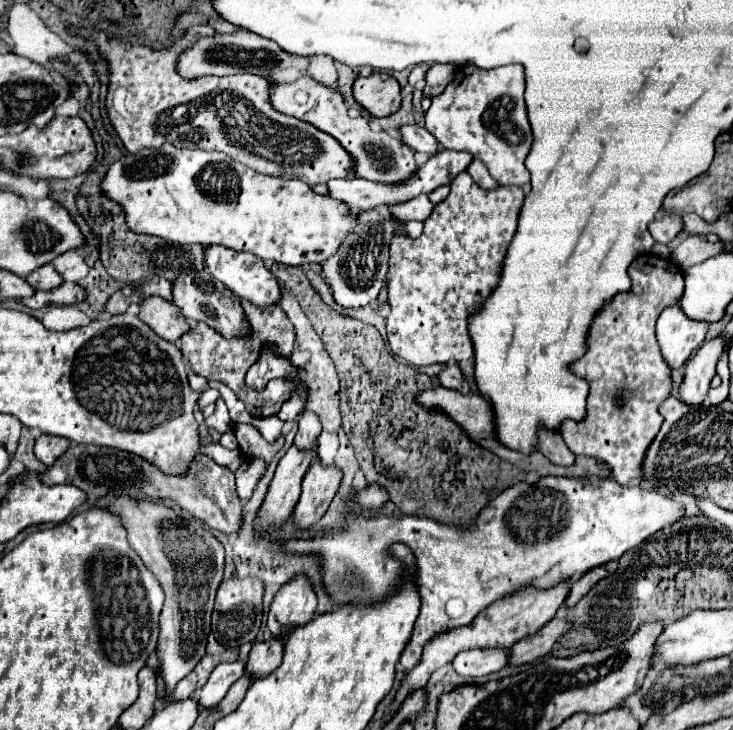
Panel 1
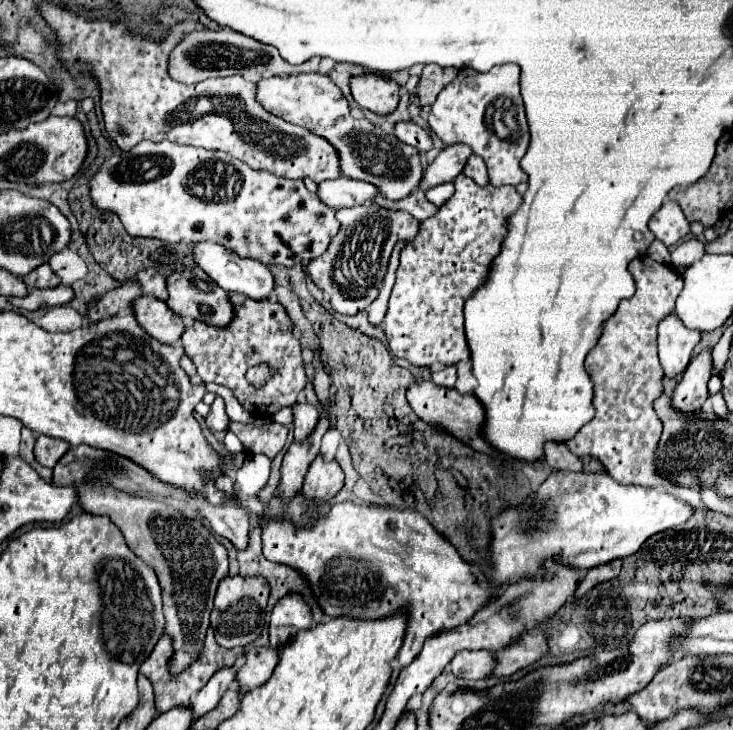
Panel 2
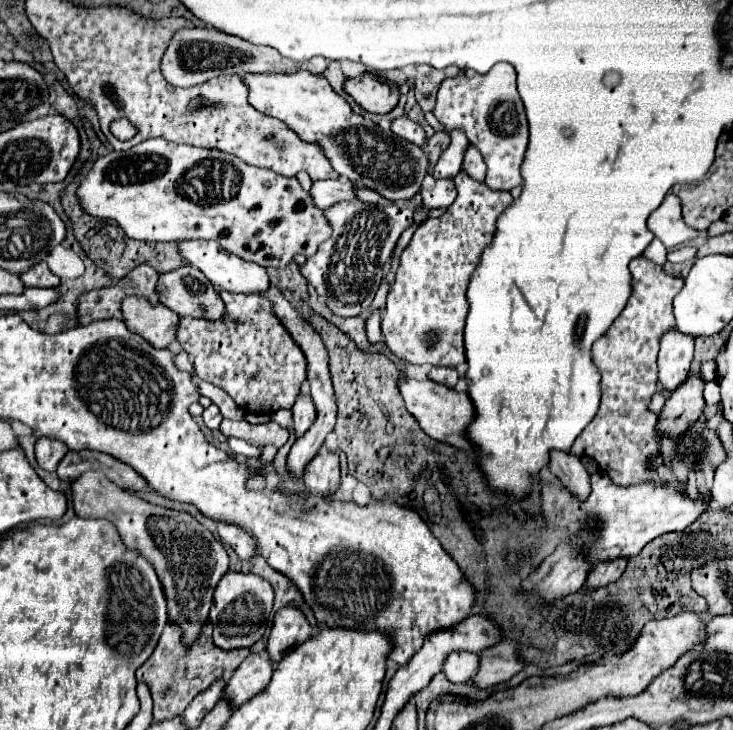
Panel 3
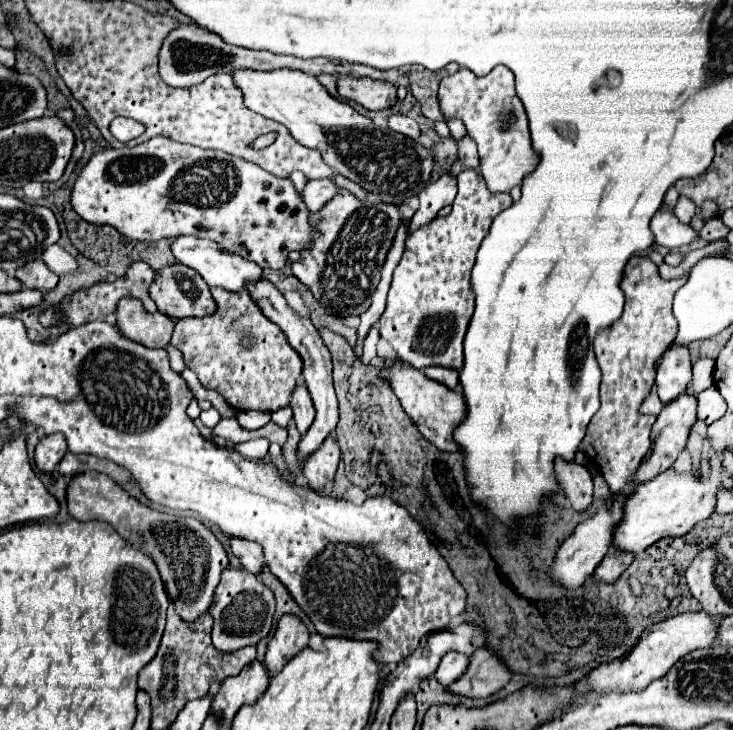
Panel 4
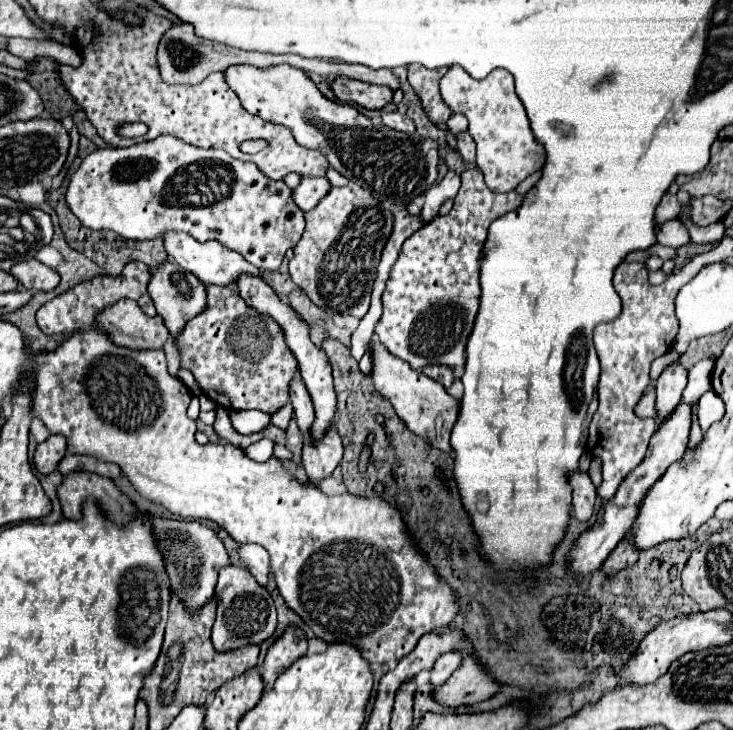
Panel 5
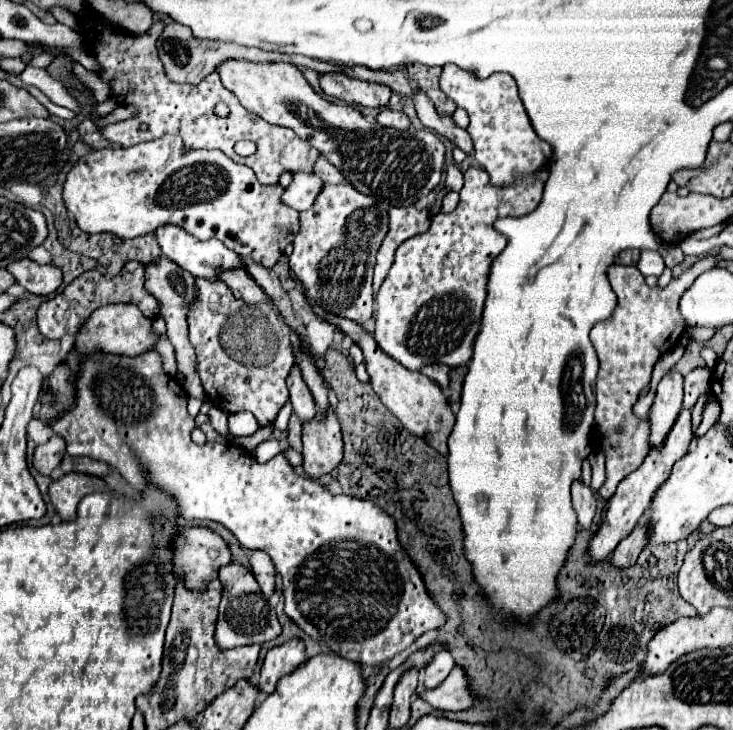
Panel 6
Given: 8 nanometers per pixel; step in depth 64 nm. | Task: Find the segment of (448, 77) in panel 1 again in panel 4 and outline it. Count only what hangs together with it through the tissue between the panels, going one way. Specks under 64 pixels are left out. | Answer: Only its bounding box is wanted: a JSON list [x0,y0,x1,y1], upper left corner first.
[410,64,458,122]

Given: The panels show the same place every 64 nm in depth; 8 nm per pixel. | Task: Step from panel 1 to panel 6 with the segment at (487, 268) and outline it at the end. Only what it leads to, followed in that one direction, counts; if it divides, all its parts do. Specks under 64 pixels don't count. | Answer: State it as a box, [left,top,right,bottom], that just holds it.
[376,166,544,370]

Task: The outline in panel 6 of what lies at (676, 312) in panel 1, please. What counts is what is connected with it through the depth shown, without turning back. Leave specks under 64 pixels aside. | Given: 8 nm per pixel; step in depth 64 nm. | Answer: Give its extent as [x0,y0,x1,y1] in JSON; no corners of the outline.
[648,372,684,450]

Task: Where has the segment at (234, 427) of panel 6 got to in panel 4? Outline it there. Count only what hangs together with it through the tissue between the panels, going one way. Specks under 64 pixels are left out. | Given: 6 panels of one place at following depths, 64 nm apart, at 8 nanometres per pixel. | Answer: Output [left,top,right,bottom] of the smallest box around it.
[236,410,270,430]

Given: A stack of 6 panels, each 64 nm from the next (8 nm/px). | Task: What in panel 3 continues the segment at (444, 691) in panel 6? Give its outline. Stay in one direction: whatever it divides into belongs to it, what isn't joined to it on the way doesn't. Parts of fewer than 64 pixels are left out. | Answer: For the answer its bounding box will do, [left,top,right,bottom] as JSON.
[468,642,524,690]

